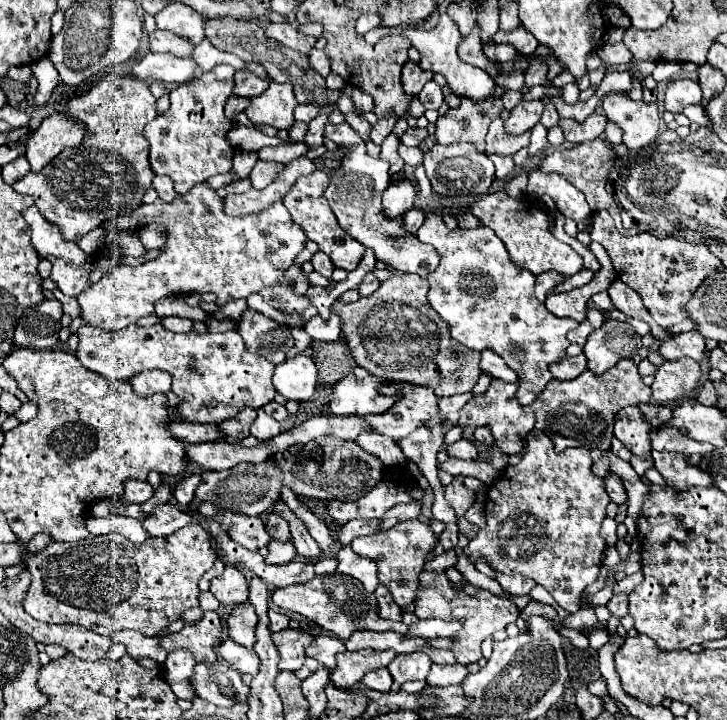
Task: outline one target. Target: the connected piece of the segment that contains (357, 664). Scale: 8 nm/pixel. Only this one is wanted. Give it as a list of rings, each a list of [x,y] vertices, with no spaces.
[[[356,650],[356,652],[342,652],[338,654],[338,666],[332,670],[330,680],[340,688],[348,688],[362,680],[362,676],[374,668],[388,666],[394,660],[396,652],[390,650]]]

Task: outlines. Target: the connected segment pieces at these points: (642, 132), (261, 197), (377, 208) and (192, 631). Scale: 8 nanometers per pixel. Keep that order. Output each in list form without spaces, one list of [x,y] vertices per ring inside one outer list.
[[[608,94],[602,100],[602,110],[610,122],[624,130],[624,144],[638,150],[654,142],[658,134],[658,106],[630,100],[626,94]]]
[[[298,156],[296,160],[284,166],[284,170],[270,186],[262,190],[250,188],[244,194],[228,194],[224,198],[224,212],[228,216],[248,216],[254,212],[262,212],[274,202],[280,202],[284,194],[292,188],[292,184],[298,180],[298,176],[304,176],[310,172],[314,172],[314,162],[308,160],[306,156]]]
[[[326,124],[324,136],[328,136],[334,144],[348,148],[348,154],[342,158],[340,170],[332,176],[330,186],[324,192],[324,198],[328,200],[332,212],[338,218],[338,224],[344,232],[348,232],[354,240],[358,240],[362,246],[372,248],[376,258],[382,260],[388,268],[408,274],[416,272],[420,276],[428,276],[436,266],[440,256],[430,244],[422,244],[416,234],[408,232],[402,218],[388,218],[382,208],[382,192],[390,186],[390,174],[388,164],[382,158],[372,158],[366,152],[364,140],[346,124]]]
[[[204,612],[204,620],[198,622],[196,626],[184,626],[180,632],[165,636],[160,641],[160,645],[170,653],[179,648],[190,650],[194,654],[196,662],[216,662],[216,650],[214,646],[218,646],[222,642],[222,624],[216,612]]]

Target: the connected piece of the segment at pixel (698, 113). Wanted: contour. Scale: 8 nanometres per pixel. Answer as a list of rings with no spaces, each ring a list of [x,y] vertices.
[[[694,104],[694,106],[690,106],[690,108],[684,108],[682,114],[684,114],[690,122],[696,122],[696,124],[700,124],[700,126],[708,126],[708,122],[710,122],[710,120],[706,120],[706,112],[704,112],[702,104]]]

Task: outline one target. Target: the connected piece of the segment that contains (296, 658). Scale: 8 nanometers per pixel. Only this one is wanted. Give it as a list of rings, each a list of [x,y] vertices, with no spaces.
[[[282,630],[278,634],[272,634],[272,640],[276,644],[276,650],[280,654],[280,662],[278,668],[280,670],[298,670],[302,668],[306,654],[304,650],[310,646],[310,642],[314,640],[308,632],[304,630]]]

